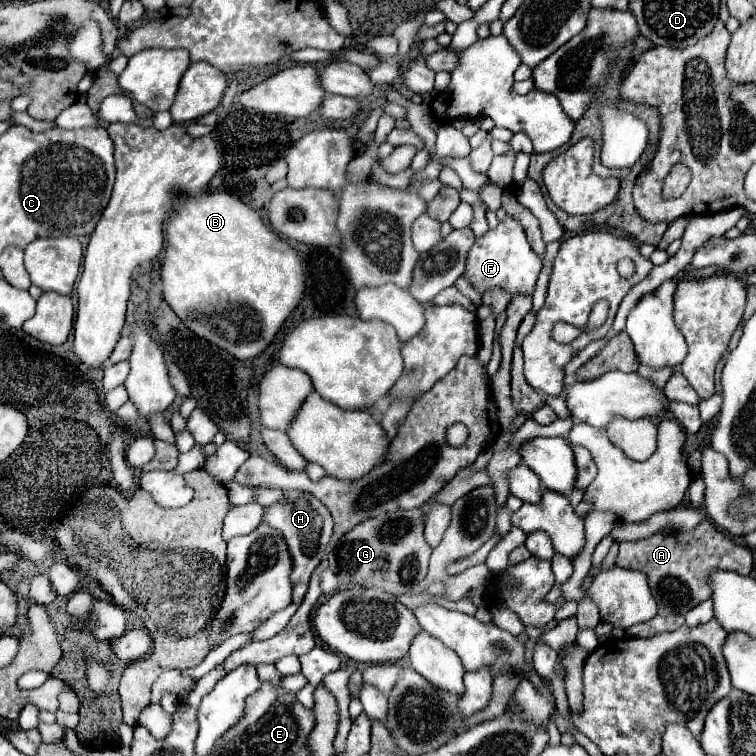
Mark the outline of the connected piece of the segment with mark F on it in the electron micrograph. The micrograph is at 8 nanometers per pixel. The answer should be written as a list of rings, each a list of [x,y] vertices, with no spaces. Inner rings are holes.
[[[506,217],[498,223],[496,229],[488,229],[482,237],[476,237],[474,245],[468,251],[462,277],[466,277],[470,285],[482,295],[488,289],[502,289],[510,295],[532,295],[540,269],[540,259],[536,257],[536,253],[532,253],[532,247],[526,241],[524,227],[512,217]]]

